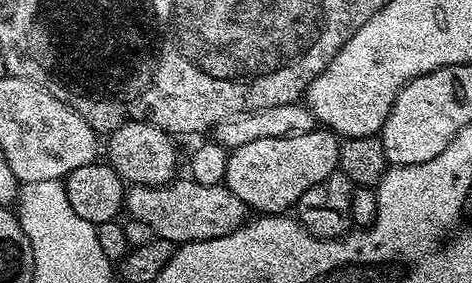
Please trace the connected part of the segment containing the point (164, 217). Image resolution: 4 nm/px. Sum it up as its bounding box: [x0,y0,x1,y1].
[123,176,247,244]

